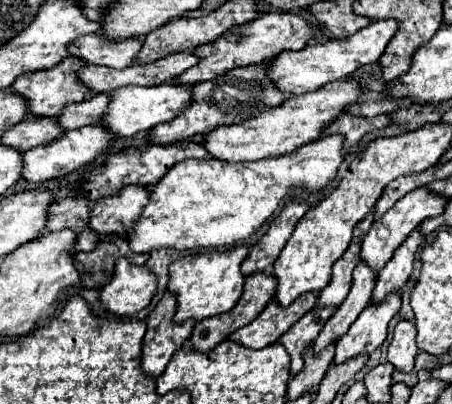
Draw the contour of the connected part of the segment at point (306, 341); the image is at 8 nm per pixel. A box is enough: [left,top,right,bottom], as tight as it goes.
[279,308,335,376]

